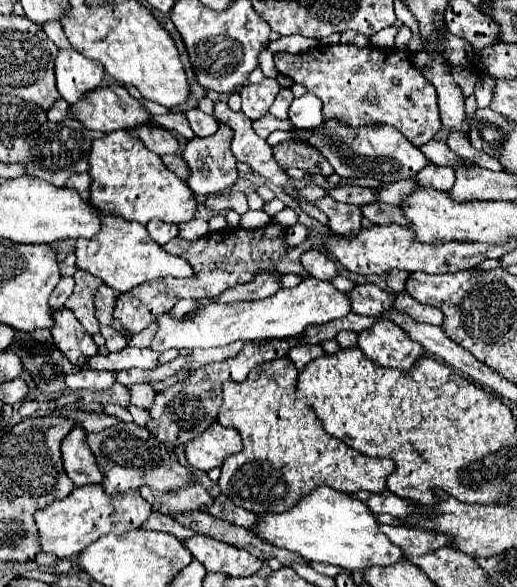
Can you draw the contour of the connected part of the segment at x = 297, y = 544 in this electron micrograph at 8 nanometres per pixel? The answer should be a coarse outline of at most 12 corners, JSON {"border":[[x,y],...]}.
{"border":[[327,485],[255,535],[349,571],[405,561],[363,501]]}

